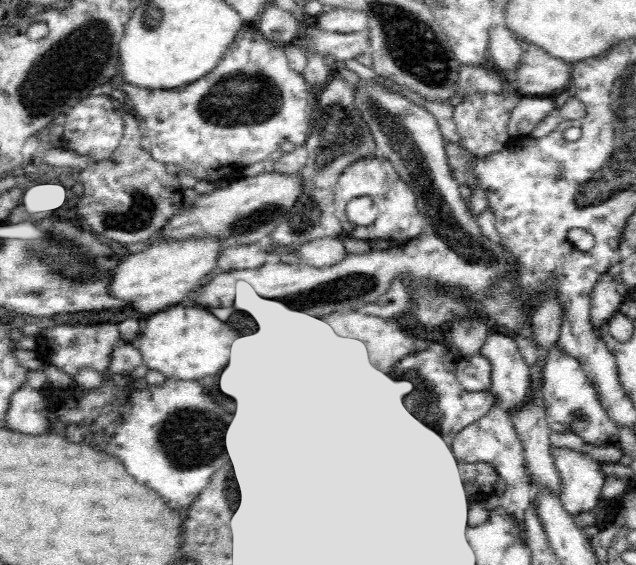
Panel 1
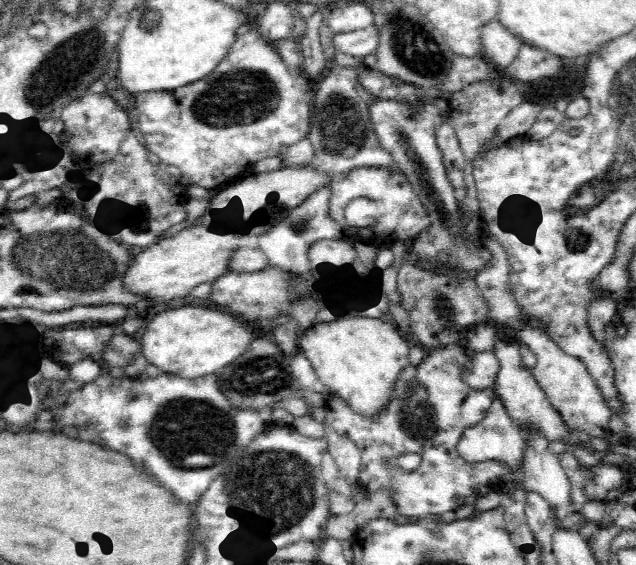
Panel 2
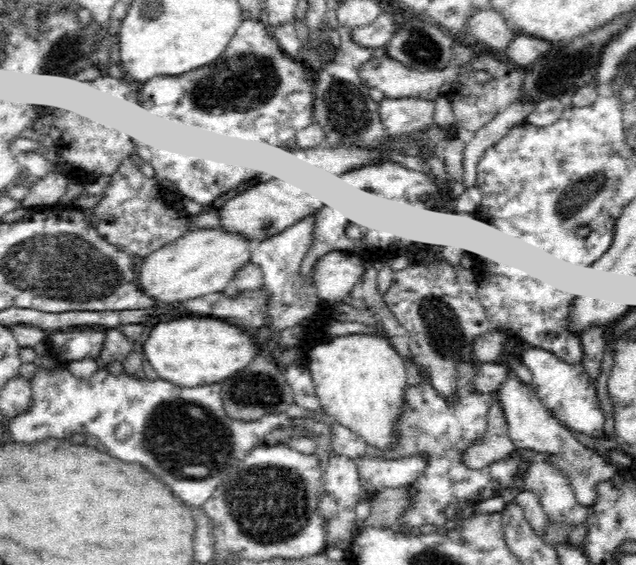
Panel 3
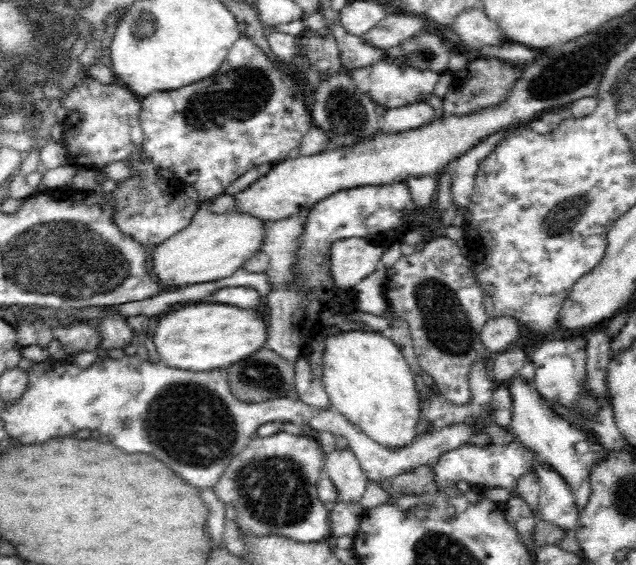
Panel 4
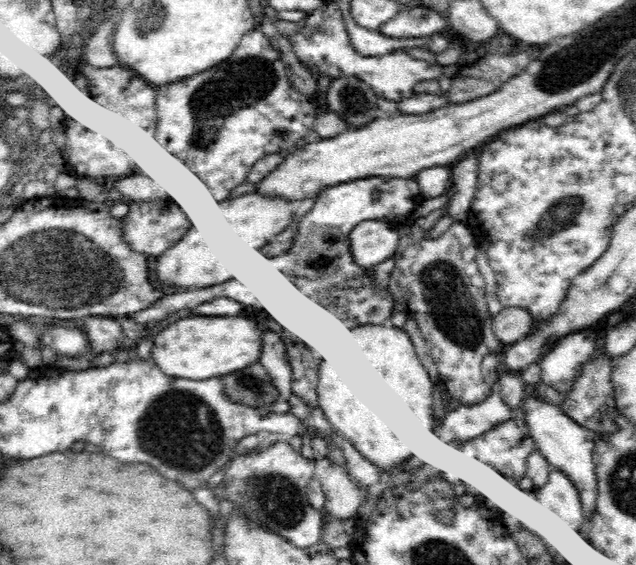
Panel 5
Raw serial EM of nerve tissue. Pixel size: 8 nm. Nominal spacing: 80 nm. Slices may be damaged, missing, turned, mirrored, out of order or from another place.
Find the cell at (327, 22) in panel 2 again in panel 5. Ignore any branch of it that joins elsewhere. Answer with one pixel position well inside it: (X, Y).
(370, 10)

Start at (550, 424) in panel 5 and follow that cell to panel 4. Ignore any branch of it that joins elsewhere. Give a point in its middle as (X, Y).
(535, 422)

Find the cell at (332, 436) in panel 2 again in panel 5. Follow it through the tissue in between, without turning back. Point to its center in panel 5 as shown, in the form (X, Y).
(344, 496)

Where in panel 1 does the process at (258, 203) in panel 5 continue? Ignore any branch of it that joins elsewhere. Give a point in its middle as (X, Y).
(161, 276)

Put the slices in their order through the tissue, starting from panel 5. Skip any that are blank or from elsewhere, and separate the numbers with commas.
5, 4, 3, 2, 1

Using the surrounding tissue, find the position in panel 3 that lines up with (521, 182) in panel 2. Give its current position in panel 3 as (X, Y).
(525, 170)

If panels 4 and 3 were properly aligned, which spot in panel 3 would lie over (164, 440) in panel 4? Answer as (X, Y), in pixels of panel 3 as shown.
(161, 450)

